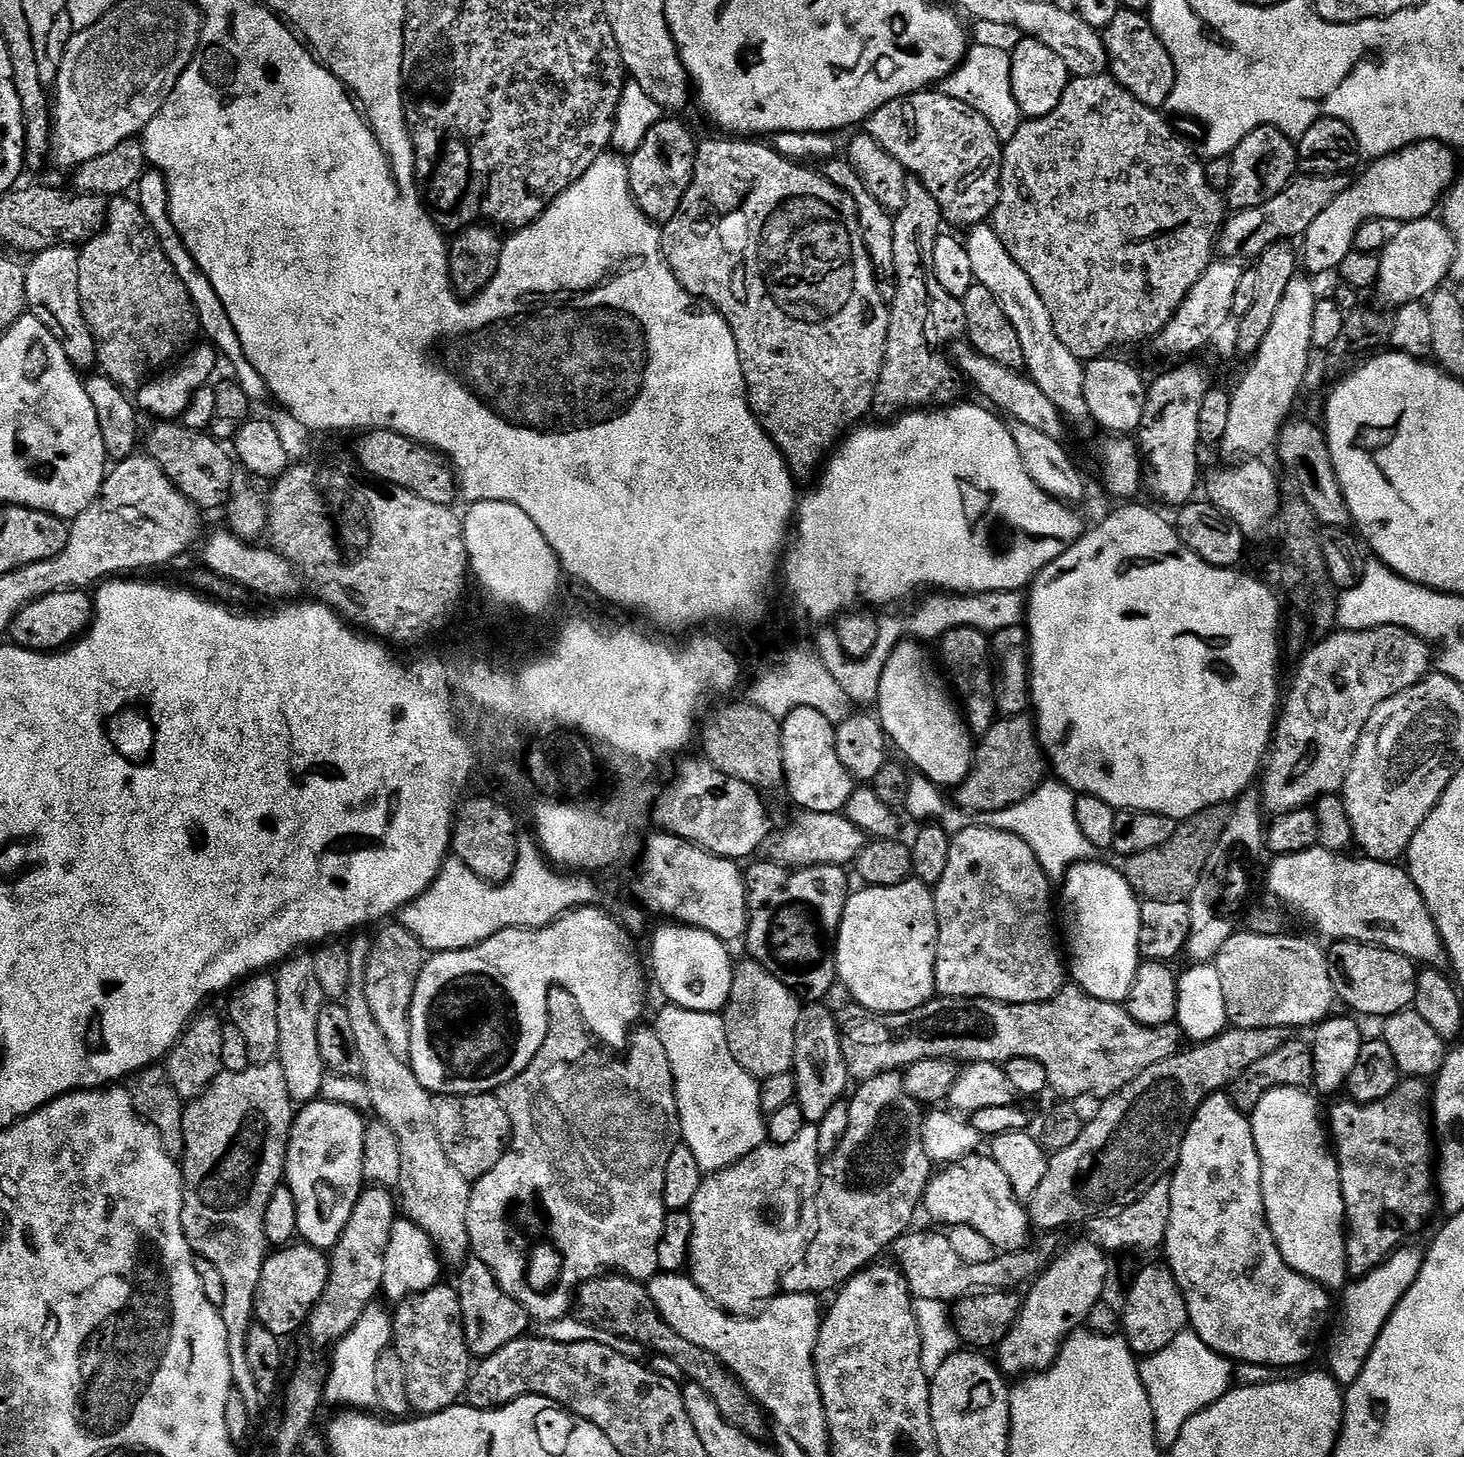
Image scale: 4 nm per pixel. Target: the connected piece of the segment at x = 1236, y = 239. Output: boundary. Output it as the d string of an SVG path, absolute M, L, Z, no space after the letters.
M1297 175L1296 179L1276 196L1269 196L1261 199L1261 204L1256 204L1253 208L1244 208L1237 216L1232 215L1226 222L1226 240L1232 244L1237 244L1240 248L1245 248L1250 255L1259 257L1268 248L1288 236L1301 236L1307 233L1308 227L1342 194L1348 189L1350 180L1344 176L1304 176Z

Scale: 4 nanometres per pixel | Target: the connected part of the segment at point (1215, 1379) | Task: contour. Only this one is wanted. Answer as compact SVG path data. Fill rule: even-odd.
M1185 1330L1164 1348L1155 1353L1156 1364L1160 1367L1160 1376L1168 1387L1168 1396L1181 1416L1187 1422L1206 1410L1214 1402L1218 1402L1225 1394L1232 1391L1232 1364L1226 1357L1215 1352L1202 1337L1196 1336L1192 1330Z

